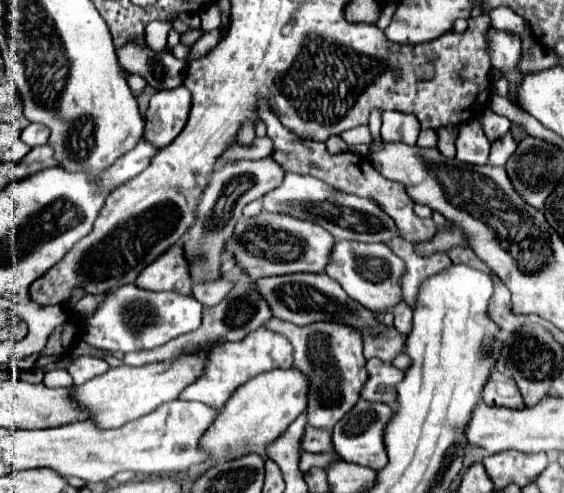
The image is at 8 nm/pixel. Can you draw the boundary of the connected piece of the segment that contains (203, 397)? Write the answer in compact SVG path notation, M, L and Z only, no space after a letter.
M262 326L254 332L250 332L240 342L222 342L222 344L214 346L208 352L208 362L204 366L204 374L196 382L192 382L192 386L186 386L178 398L180 400L196 400L206 406L212 406L214 410L220 410L224 406L226 398L238 386L242 386L250 378L254 378L262 372L274 370L274 368L292 368L292 346L282 334L276 334Z

